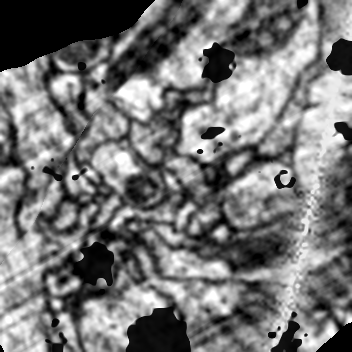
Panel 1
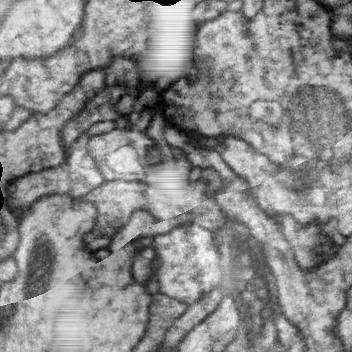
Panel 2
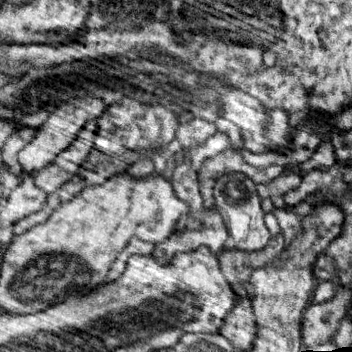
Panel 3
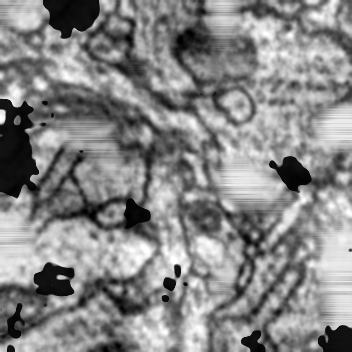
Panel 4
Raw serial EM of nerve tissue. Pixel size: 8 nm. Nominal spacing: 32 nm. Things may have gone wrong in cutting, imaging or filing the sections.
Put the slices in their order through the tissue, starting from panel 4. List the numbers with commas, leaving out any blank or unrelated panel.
4, 2, 1, 3

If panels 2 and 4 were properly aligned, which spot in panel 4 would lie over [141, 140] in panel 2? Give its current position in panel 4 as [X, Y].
[228, 234]

